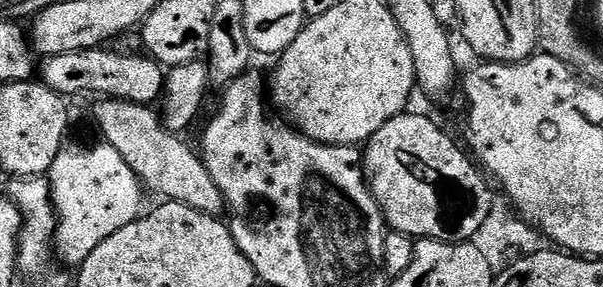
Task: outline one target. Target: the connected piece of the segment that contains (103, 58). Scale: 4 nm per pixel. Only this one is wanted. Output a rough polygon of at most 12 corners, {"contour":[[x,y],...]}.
{"contour":[[111,49],[49,55],[41,82],[59,95],[154,104],[165,71]]}

